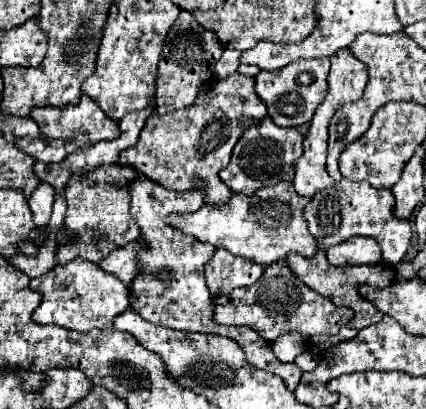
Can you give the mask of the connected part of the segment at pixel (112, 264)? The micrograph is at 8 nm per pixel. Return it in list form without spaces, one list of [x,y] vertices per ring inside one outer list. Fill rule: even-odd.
[[[131,241],[125,247],[113,247],[105,259],[101,259],[101,269],[117,275],[127,287],[133,283],[133,279],[139,275],[139,261],[137,253],[147,249],[143,241]]]

